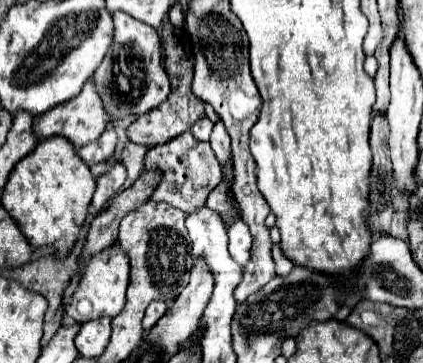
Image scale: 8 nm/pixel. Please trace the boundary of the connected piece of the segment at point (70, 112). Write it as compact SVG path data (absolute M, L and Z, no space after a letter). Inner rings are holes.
M88 81L82 87L82 91L80 91L80 95L76 99L72 99L72 101L68 101L64 105L58 105L58 107L46 111L46 115L40 115L38 119L34 119L32 131L34 131L34 135L38 139L48 139L48 137L56 137L56 135L66 137L74 145L74 149L80 149L86 143L98 139L98 135L102 135L102 131L106 129L106 123L108 123L108 115L106 115L104 107L102 107L102 99L98 99L94 83Z

